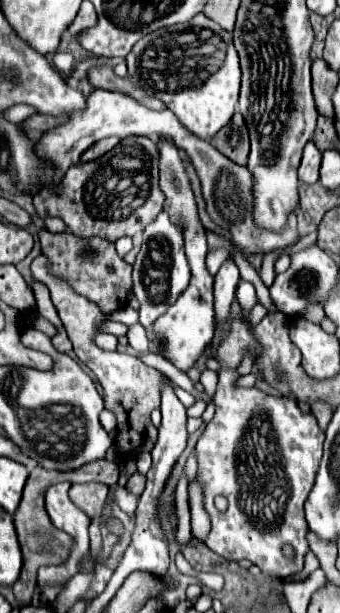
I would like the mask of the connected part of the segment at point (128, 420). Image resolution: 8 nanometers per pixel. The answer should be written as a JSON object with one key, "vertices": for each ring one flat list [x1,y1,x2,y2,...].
{"vertices":[[37,256,31,264,31,272,33,278,39,282,45,282,49,292,51,292,51,300,57,308,57,314,69,334,69,340,73,342,73,350,77,354,77,358,87,364,87,368,97,376,99,384,103,386,103,404,105,410,113,412,117,418,117,436,115,436,115,448,121,454,121,458,131,458,135,456,137,448,143,444,145,438,145,428,149,422,149,414,159,408,161,404,161,390,163,384,161,380,163,374,155,368,145,366,139,358,123,354,123,352,109,352,103,348,97,348,93,344,93,334,97,334,97,324,105,320,105,314,89,300,85,300,83,296,77,296,73,292,73,288,69,288,69,284,65,284,65,280,53,280,53,276,49,276,49,268,45,268,45,258]]}

